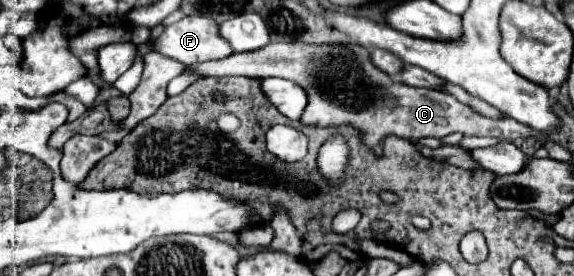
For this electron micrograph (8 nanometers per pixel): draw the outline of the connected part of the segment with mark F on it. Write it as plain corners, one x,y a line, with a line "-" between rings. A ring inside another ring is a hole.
189,16
167,26
153,42
153,50
183,64
217,60
233,54
233,50
217,38
217,24
201,16

